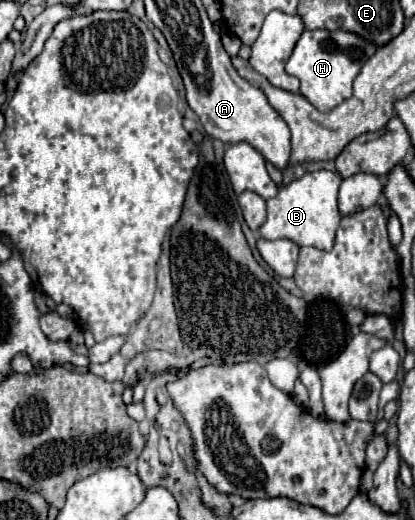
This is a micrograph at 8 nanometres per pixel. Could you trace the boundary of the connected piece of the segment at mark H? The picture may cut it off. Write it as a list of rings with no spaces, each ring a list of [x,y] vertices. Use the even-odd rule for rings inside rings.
[[[304,31],[286,63],[286,73],[298,77],[300,95],[318,111],[332,111],[352,95],[352,81],[360,67],[376,53],[376,47],[348,31]]]

